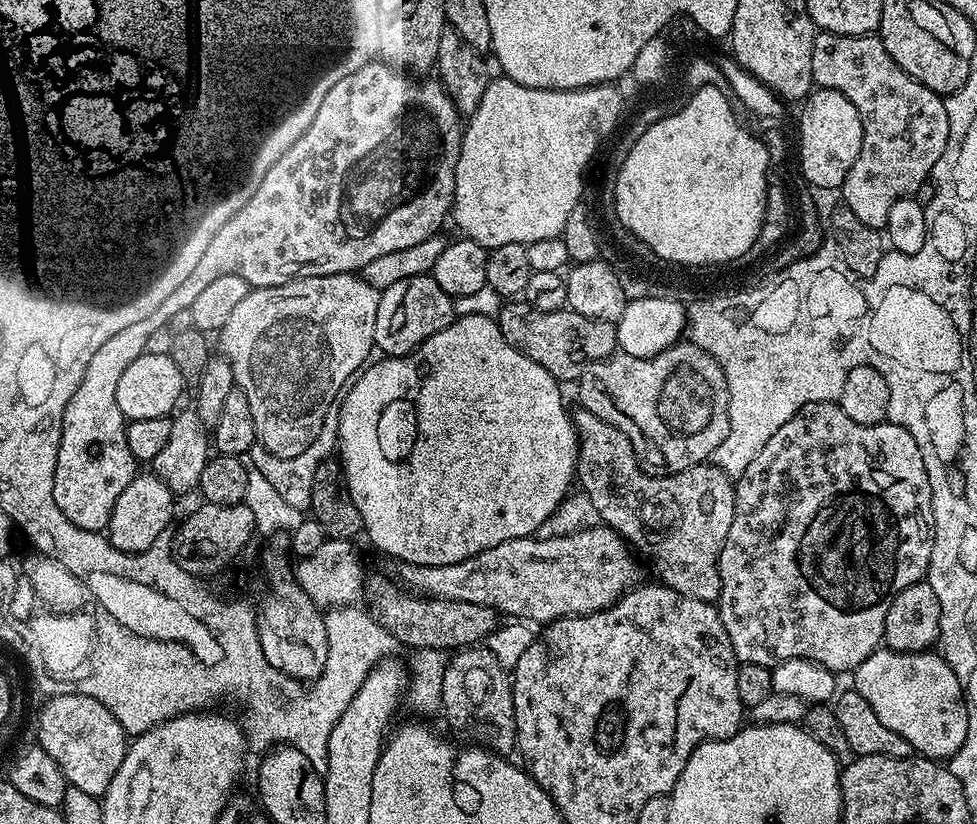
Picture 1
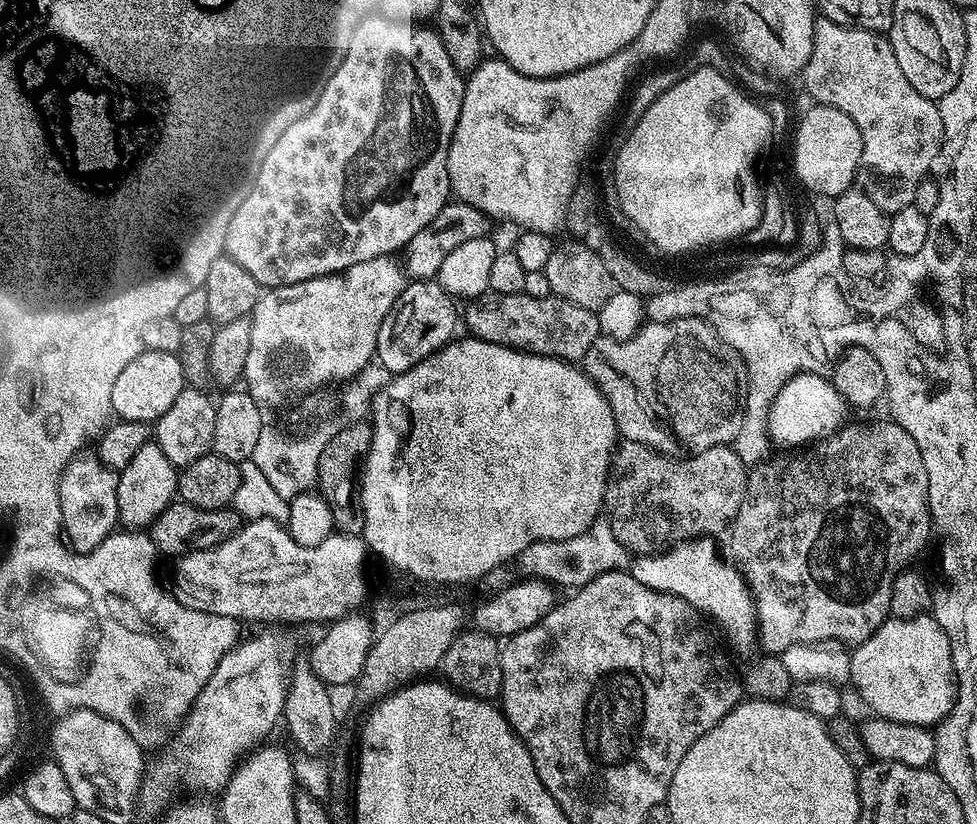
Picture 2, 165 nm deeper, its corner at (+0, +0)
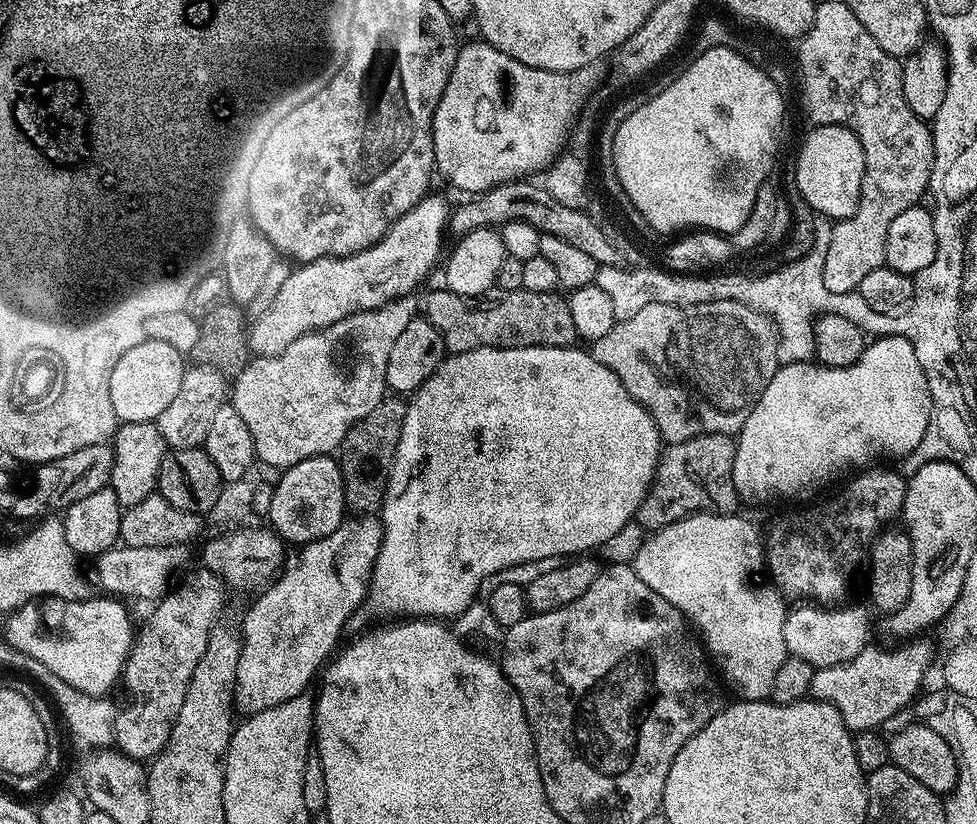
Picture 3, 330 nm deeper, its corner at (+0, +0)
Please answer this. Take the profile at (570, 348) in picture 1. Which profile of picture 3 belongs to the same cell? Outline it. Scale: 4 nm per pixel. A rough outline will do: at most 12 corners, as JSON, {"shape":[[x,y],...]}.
{"shape":[[437,286],[422,316],[449,353],[571,348],[559,291],[479,300]]}

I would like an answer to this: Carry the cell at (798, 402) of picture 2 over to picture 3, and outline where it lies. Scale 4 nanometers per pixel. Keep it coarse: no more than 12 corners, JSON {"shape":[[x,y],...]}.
{"shape":[[914,346],[777,368],[736,436],[744,503],[911,457]]}

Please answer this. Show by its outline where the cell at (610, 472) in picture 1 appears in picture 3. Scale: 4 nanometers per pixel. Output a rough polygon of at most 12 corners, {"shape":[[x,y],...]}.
{"shape":[[706,434],[661,451],[636,511],[657,530],[733,515],[736,443]]}

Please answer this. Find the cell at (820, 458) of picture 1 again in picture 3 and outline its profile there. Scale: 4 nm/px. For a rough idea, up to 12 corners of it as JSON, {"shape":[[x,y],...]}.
{"shape":[[874,466],[766,532],[782,597],[849,599],[860,555],[901,519],[905,477]]}

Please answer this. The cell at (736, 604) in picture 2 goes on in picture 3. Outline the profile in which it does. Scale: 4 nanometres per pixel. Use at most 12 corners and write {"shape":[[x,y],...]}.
{"shape":[[701,512],[632,567],[700,633],[741,700],[788,655],[763,535]]}

